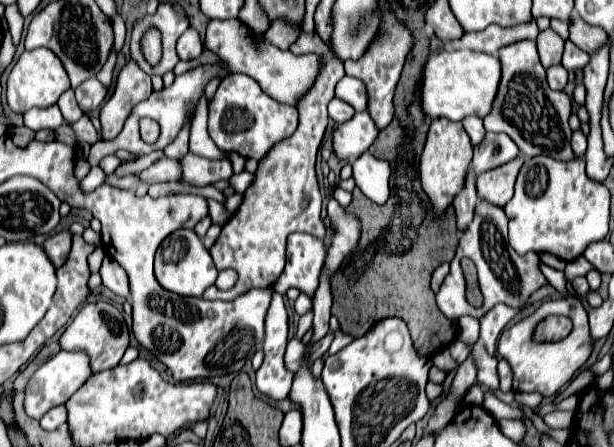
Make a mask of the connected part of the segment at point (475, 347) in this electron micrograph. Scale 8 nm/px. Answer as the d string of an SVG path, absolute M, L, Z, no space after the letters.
M480 342L472 344L472 358L474 358L476 370L478 370L478 382L482 382L490 388L498 388L498 374L496 374L498 360L494 356L490 356Z

